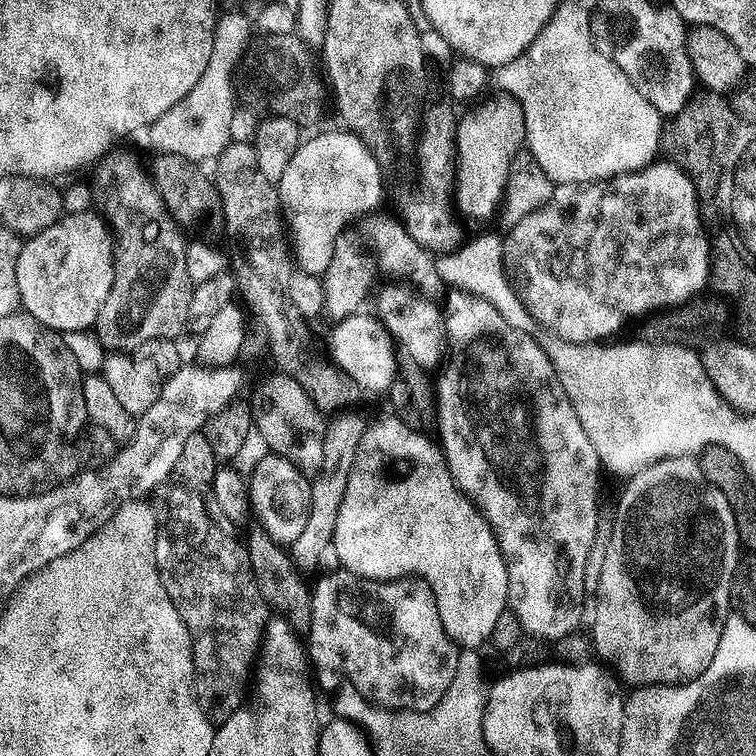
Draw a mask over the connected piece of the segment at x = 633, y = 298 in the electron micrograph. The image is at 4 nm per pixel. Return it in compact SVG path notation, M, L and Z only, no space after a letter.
M653 162L647 168L639 168L638 171L628 172L625 176L613 176L611 180L594 184L555 185L544 208L534 210L534 214L526 214L522 222L507 229L503 237L504 272L513 290L524 303L525 310L533 316L540 328L544 327L546 331L553 332L558 339L565 340L568 344L588 344L591 340L604 340L618 331L627 316L644 318L661 310L675 309L701 295L699 292L706 288L710 280L710 242L702 227L700 208L696 202L696 188L676 164L663 163Z

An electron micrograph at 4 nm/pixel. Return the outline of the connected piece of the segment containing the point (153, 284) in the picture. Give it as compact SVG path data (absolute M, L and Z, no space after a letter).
M110 151L96 161L91 172L95 211L103 216L114 241L114 282L110 294L106 294L106 302L102 302L102 310L94 325L94 333L100 339L101 346L109 353L128 354L138 350L142 342L150 342L154 338L171 340L183 337L188 326L194 285L190 274L186 274L186 250L189 241L184 240L180 233L181 225L168 212L146 164L144 166L134 153Z

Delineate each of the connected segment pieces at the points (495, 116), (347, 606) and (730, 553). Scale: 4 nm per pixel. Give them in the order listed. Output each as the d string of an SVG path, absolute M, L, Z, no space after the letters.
M496 94L489 100L481 99L473 103L472 108L465 116L461 115L456 122L456 152L457 152L457 182L454 186L454 194L463 208L478 220L484 220L487 216L495 217L498 212L499 202L503 199L505 178L508 176L510 162L525 147L526 137L530 129L524 125L524 108L521 101L512 94Z
M343 570L337 576L320 580L311 589L312 617L306 633L306 648L313 665L333 668L371 703L387 710L425 712L450 690L458 670L461 649L442 626L440 605L432 593L432 585L423 578L397 578L379 582L361 580Z
M679 456L669 460L660 460L651 464L646 470L642 470L637 476L627 481L624 493L616 504L616 521L612 524L612 537L604 544L604 557L602 558L602 574L598 582L598 590L594 594L596 600L596 613L592 616L592 636L590 635L591 647L600 654L605 665L625 685L628 686L675 686L686 684L688 681L698 678L710 666L714 658L714 650L718 650L718 642L722 638L724 624L730 615L732 599L732 579L736 573L736 566L742 559L742 549L734 510L730 510L730 502L722 498L722 490L707 480L702 474L699 463L693 457Z

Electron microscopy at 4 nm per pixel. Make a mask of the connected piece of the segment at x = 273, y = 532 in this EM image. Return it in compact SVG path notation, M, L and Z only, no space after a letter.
M268 455L262 458L262 462L258 462L258 466L254 466L254 470L247 477L248 497L252 503L252 516L257 520L259 527L266 530L266 534L270 538L276 540L281 546L291 546L292 543L302 534L302 530L306 527L306 517L310 514L310 486L311 479L305 476L303 472L298 470L298 466L294 466L294 462L290 462L281 456Z

